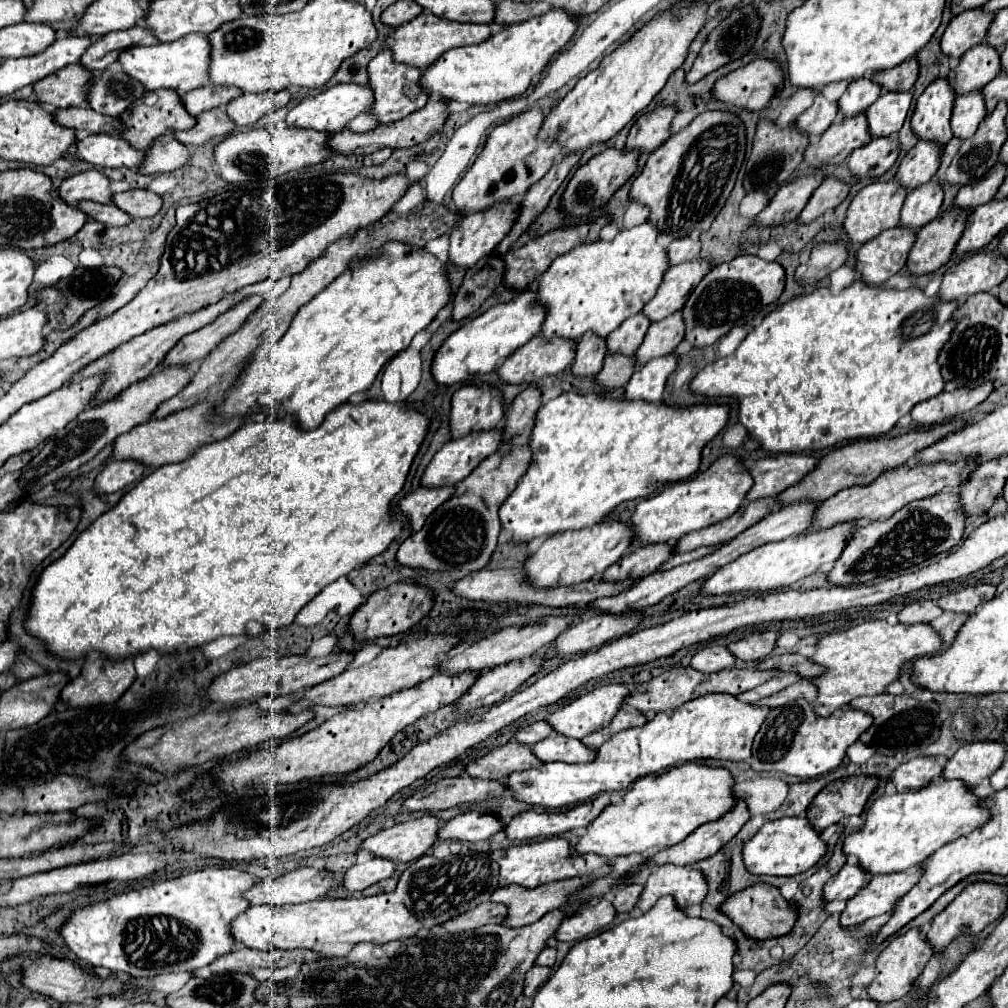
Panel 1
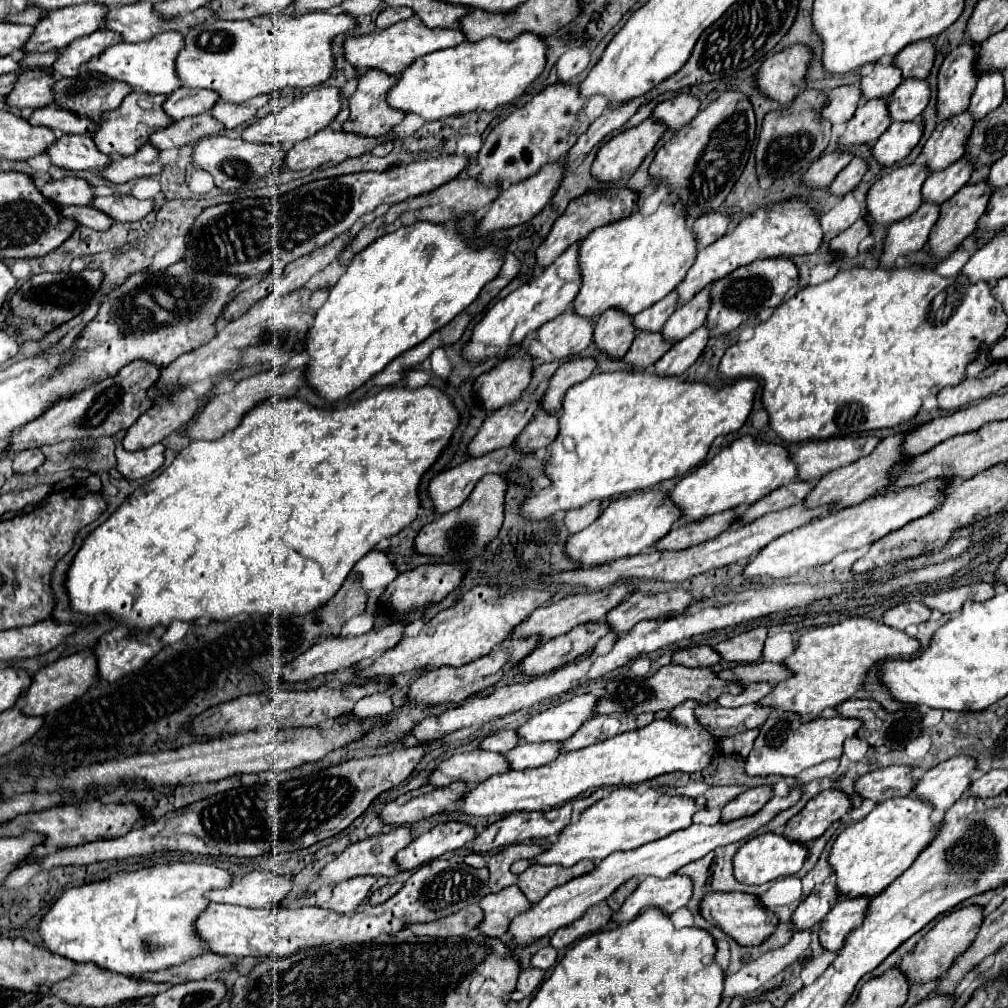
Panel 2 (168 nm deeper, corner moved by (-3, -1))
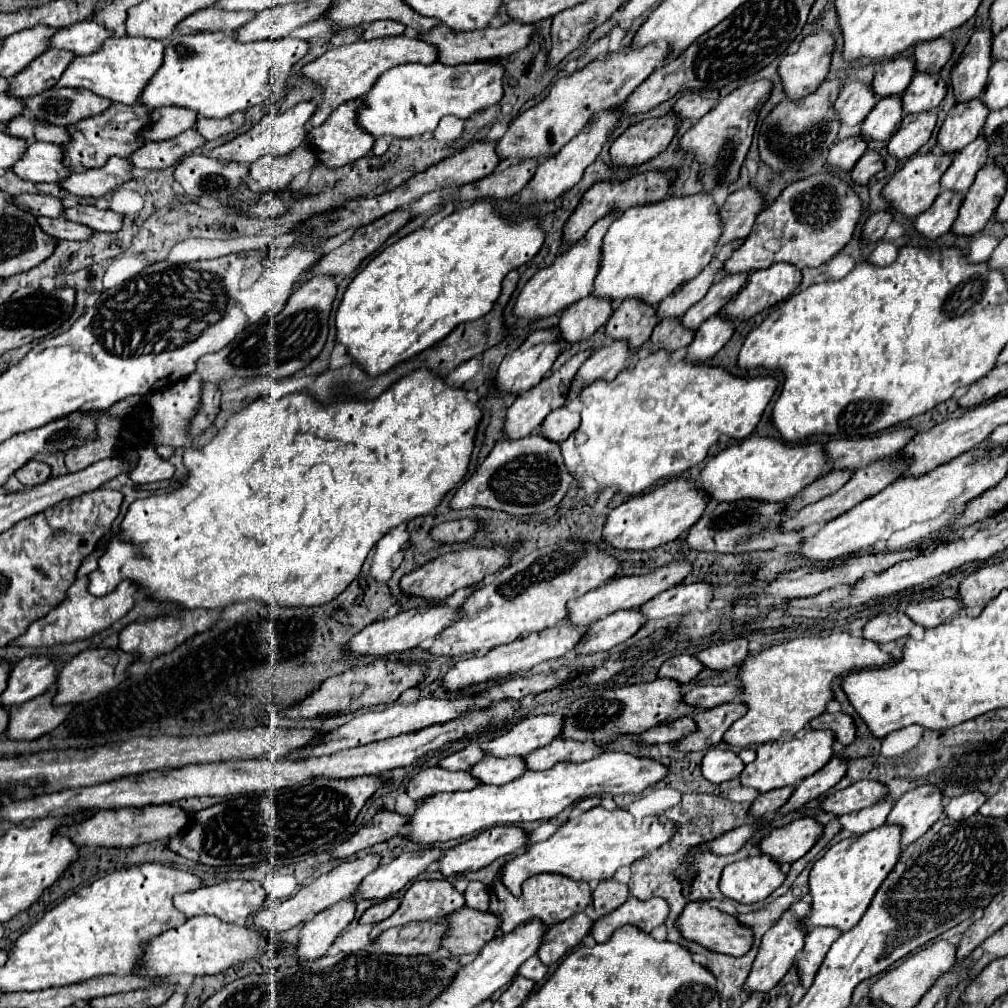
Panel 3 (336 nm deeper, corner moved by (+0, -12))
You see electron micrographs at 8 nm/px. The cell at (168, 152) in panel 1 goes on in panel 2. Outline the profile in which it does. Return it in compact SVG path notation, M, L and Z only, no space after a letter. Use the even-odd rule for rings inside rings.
M144 144L136 154L116 158L112 164L108 164L108 168L98 170L98 174L112 184L124 184L134 178L154 176L160 170L162 164L158 160L158 150L152 144Z

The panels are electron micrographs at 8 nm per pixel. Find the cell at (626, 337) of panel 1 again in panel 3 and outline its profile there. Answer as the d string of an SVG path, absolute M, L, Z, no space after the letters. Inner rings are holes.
M731 243L731 245L725 245L717 255L715 259L695 277L691 279L689 283L685 283L683 287L679 287L677 291L673 291L673 295L669 295L667 299L663 299L657 309L655 309L655 315L657 319L679 319L685 315L685 311L689 307L693 307L701 297L705 297L709 285L715 281L715 275L721 271L723 267L723 261L731 255L731 251L739 247L739 243Z

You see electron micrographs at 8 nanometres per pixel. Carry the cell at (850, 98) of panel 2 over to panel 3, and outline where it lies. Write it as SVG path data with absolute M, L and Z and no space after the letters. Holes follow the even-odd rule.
M847 83L841 89L839 99L835 101L835 111L843 125L855 127L863 123L863 119L869 115L875 103L877 103L877 97L873 97L869 85Z

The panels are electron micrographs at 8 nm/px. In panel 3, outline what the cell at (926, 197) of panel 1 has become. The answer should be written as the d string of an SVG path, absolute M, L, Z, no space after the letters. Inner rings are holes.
M981 135L965 147L961 153L953 157L953 163L941 177L941 189L949 189L955 193L967 193L975 181L977 171L987 163L985 143L981 143Z

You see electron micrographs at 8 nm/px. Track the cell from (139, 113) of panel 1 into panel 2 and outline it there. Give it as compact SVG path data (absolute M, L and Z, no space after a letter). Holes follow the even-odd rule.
M130 92L122 104L116 110L104 112L98 120L98 132L92 136L94 144L100 152L108 154L110 158L114 156L130 156L134 154L142 144L148 142L150 134L166 128L172 124L172 120L164 114L162 104L164 104L166 96L152 96L152 94L142 94L142 92Z

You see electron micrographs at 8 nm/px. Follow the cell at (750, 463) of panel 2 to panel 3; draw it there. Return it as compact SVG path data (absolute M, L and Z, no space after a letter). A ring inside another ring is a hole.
M751 435L737 445L723 449L715 455L699 475L699 487L717 503L733 503L739 499L755 499L767 503L783 503L797 495L803 487L813 483L823 471L829 469L829 459L823 453L823 445L785 445L781 441Z

